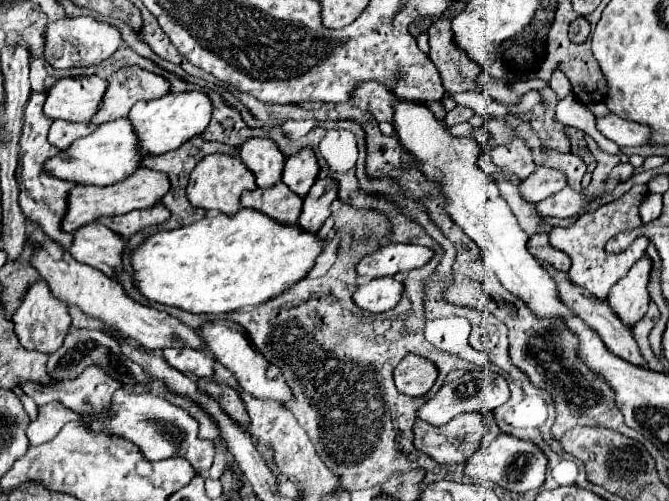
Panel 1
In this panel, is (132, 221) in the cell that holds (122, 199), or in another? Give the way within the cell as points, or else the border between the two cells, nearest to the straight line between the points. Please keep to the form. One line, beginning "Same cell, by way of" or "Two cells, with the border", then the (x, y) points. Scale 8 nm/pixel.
Two cells, with the border (100, 221), (100, 219), (104, 219), (104, 217), (120, 216), (123, 214), (127, 214), (127, 212), (132, 212), (133, 210), (147, 209), (156, 206)

